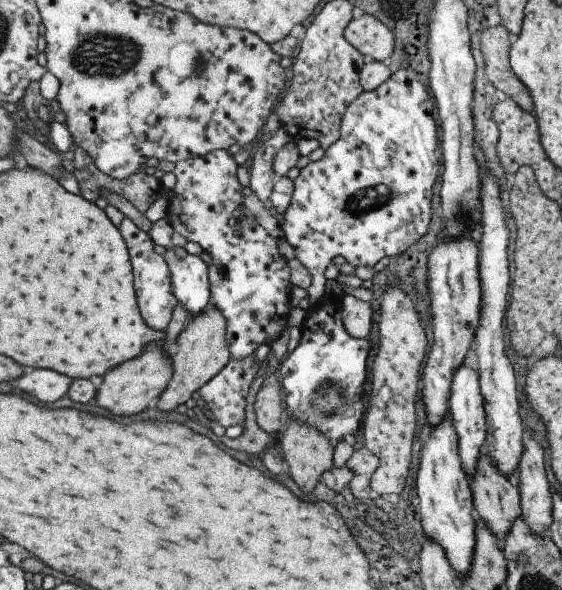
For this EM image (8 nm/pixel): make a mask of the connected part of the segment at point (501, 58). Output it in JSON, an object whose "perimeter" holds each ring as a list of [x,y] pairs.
{"perimeter":[[[500,22],[480,34],[479,46],[484,64],[484,77],[490,85],[514,103],[524,112],[533,114],[533,103],[524,84],[516,78],[509,66],[509,51],[513,37]]]}

